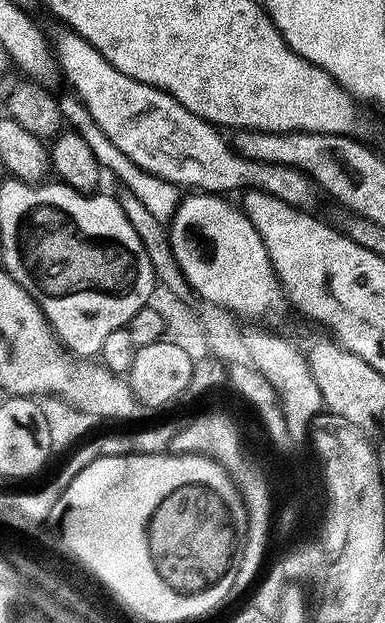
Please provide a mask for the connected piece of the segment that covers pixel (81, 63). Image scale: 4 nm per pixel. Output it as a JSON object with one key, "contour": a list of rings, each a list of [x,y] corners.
{"contour":[[[60,29],[54,36],[52,34],[51,47],[62,77],[65,76],[73,87],[70,89],[89,110],[90,116],[101,126],[101,130],[105,130],[106,137],[138,168],[179,188],[191,186],[190,189],[212,194],[231,194],[227,192],[235,191],[238,193],[250,188],[261,189],[297,209],[312,207],[319,187],[306,172],[289,165],[245,159],[235,152],[228,139],[225,136],[223,138],[223,134],[214,125],[186,110],[168,92],[122,74],[88,40],[81,38],[71,29]]]}

